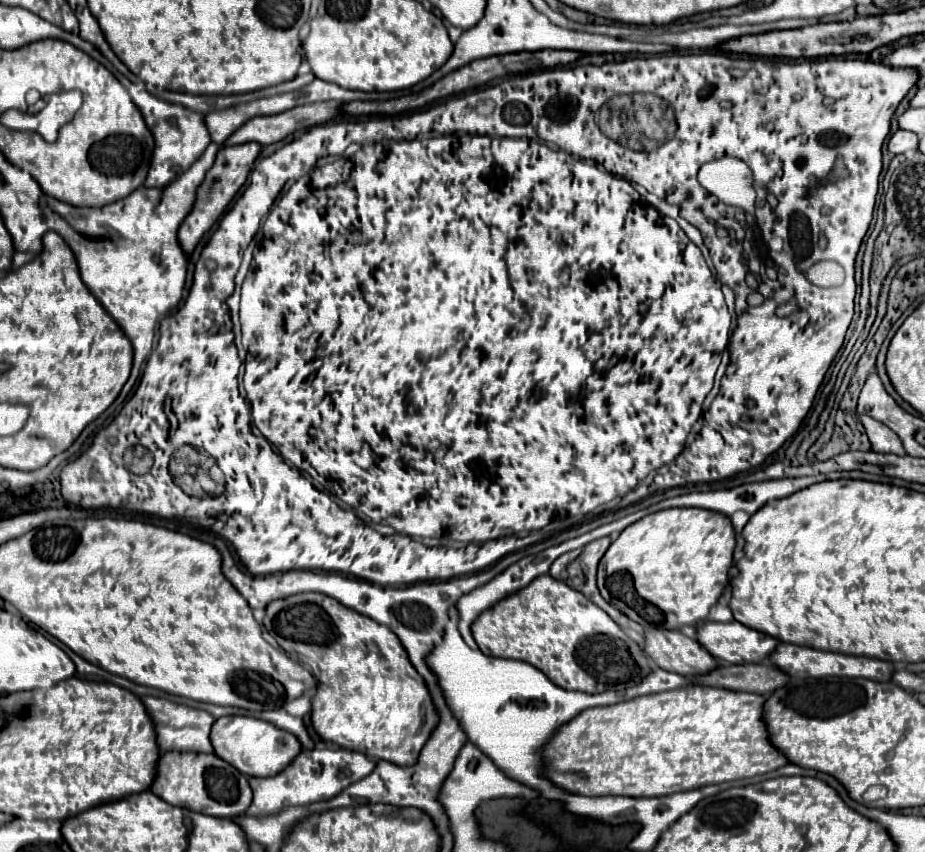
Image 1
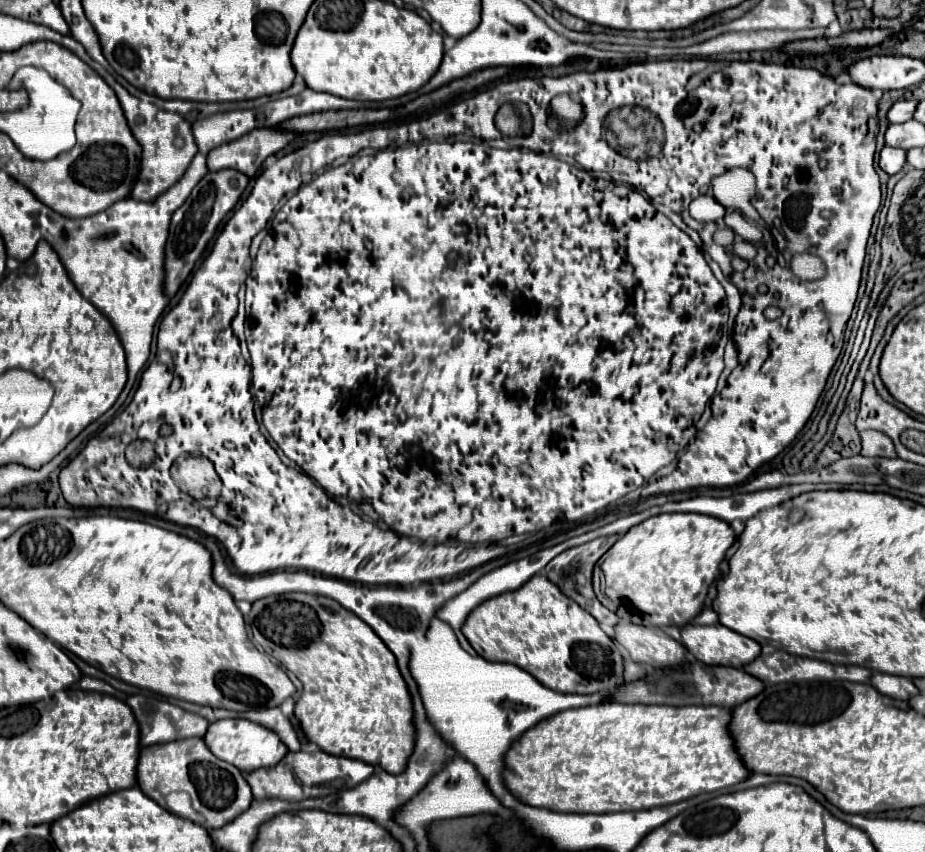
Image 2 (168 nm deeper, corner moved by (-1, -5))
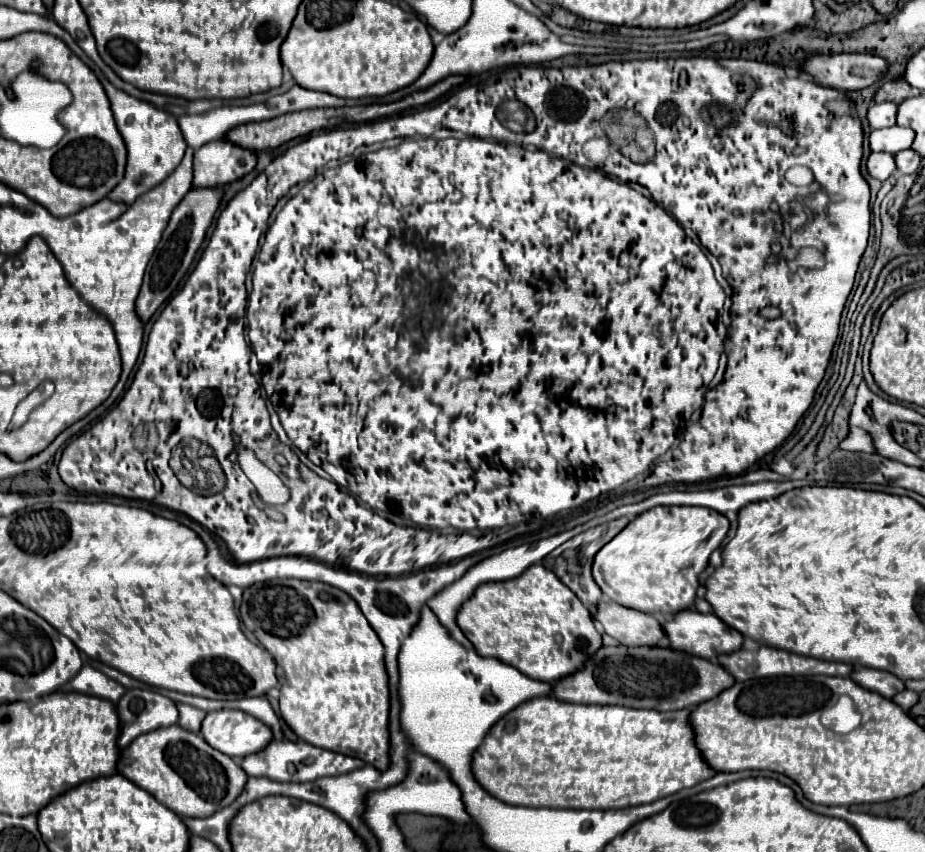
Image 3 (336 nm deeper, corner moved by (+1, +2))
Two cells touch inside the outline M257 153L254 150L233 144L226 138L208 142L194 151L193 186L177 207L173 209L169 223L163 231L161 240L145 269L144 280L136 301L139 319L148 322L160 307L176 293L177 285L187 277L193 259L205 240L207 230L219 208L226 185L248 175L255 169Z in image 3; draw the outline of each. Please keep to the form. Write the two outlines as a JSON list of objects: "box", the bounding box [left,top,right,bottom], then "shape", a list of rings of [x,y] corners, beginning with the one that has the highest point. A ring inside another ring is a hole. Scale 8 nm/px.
[{"box":[193,138,257,187],"shape":[[[226,138],[208,142],[194,151],[193,186],[225,187],[255,169],[257,153]]]},{"box":[136,187,223,322],"shape":[[[223,187],[191,188],[177,207],[173,209],[169,223],[163,231],[161,240],[145,269],[144,280],[136,301],[136,310],[139,319],[148,322],[160,307],[164,306],[168,299],[176,293],[177,285],[187,277],[193,259],[199,247],[205,240],[207,230],[219,208],[219,202],[223,198]]]}]

